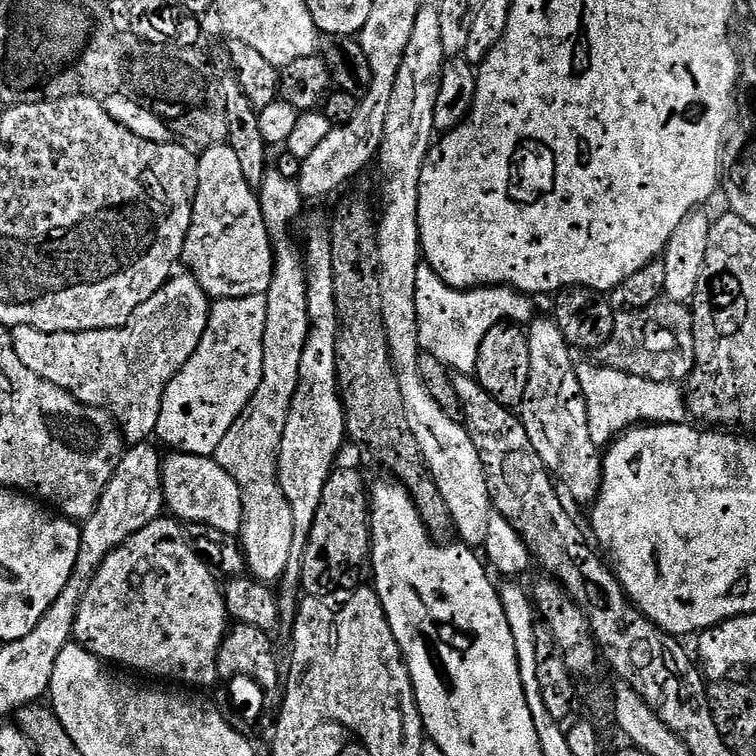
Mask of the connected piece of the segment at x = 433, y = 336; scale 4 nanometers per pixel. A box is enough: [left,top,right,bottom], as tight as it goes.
[416,262,534,374]

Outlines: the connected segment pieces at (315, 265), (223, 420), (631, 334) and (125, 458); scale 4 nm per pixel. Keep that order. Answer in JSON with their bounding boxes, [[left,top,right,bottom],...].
[[278,231,346,534],[156,295,267,457],[599,298,696,382],[60,442,165,612]]

